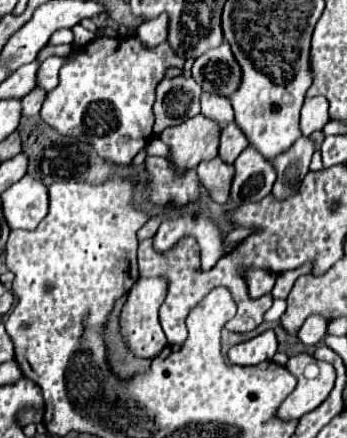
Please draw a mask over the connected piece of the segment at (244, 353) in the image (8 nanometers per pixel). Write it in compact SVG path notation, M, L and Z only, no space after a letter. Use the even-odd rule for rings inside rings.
M269 329L251 341L231 347L229 361L237 365L257 365L265 359L273 359L275 351L277 351L277 337L275 337L275 331Z

